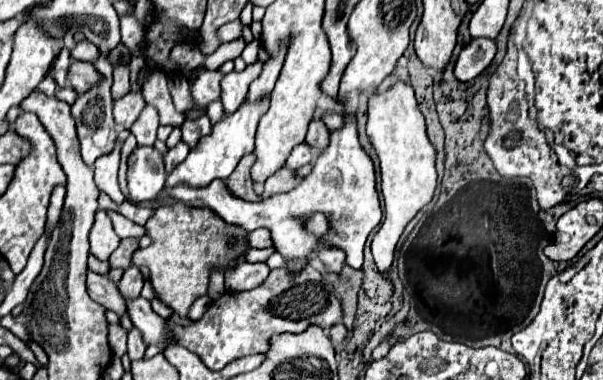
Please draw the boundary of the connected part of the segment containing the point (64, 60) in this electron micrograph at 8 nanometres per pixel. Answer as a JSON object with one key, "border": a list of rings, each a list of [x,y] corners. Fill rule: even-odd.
{"border":[[[63,48],[63,50],[61,50],[61,54],[57,56],[55,64],[53,64],[53,70],[51,70],[51,76],[53,76],[55,84],[57,84],[57,88],[67,86],[67,68],[69,68],[69,64],[71,64],[69,50],[67,50],[67,48]]]}

